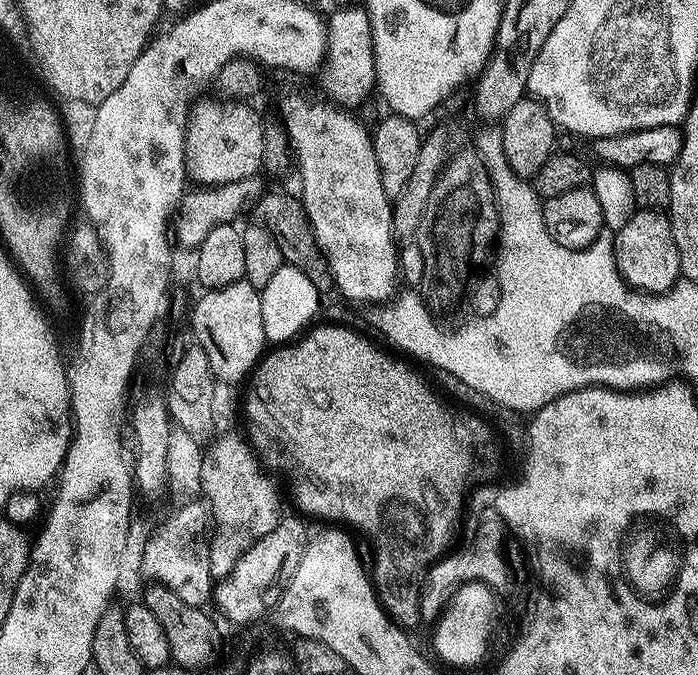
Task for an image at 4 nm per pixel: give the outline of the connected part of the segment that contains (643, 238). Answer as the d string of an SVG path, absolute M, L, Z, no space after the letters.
M638 210L614 233L616 269L629 289L643 294L667 294L681 279L678 246L674 242L672 221L660 210Z

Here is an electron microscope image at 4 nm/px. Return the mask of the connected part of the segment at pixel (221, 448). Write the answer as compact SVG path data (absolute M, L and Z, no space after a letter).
M228 432L220 436L203 453L201 490L210 505L214 527L210 532L210 574L220 582L231 574L236 563L250 546L254 546L282 519L280 496L272 485L273 477L262 467L251 444L243 435Z

